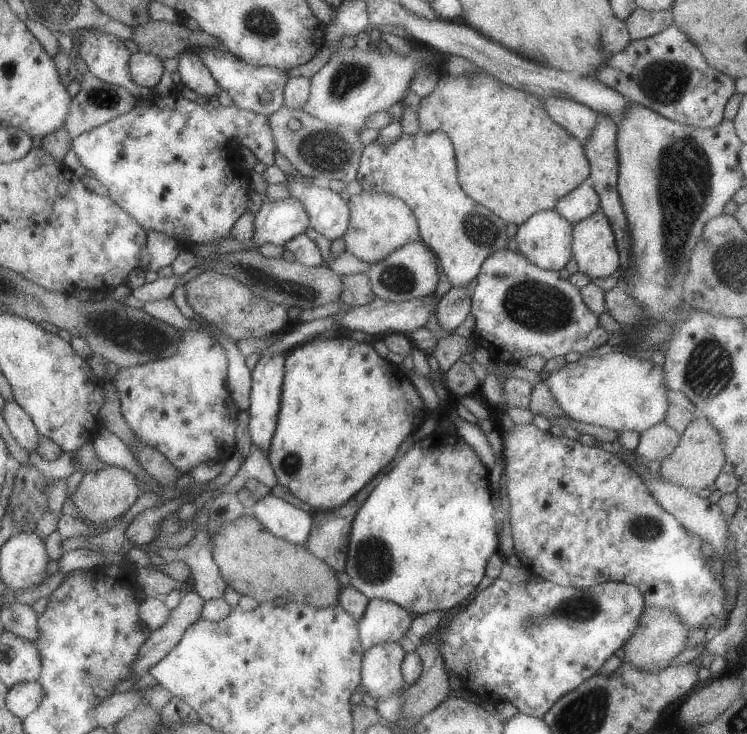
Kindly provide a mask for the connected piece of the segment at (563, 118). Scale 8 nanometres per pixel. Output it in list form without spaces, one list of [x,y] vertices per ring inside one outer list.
[[[551,97],[542,99],[542,102],[551,120],[561,126],[567,134],[571,134],[575,140],[579,140],[581,148],[585,148],[585,142],[591,136],[591,130],[597,124],[599,114],[573,100]]]

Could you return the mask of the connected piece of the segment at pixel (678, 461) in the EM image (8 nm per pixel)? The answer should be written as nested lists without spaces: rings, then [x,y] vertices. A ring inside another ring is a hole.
[[[702,416],[694,418],[687,424],[679,437],[676,447],[660,460],[658,473],[663,480],[682,486],[692,492],[698,492],[714,484],[715,478],[721,472],[721,466],[726,463],[723,450],[721,450],[721,436],[715,432],[715,428]]]

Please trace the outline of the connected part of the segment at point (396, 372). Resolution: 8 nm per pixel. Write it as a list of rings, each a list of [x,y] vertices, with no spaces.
[[[336,336],[328,340],[317,338],[297,346],[288,353],[285,375],[285,386],[283,386],[283,402],[280,410],[280,420],[274,436],[269,458],[275,468],[279,482],[288,488],[297,498],[303,500],[312,512],[333,510],[345,504],[358,490],[361,490],[369,480],[382,468],[385,468],[391,458],[395,456],[399,444],[420,427],[430,412],[426,408],[423,399],[419,396],[413,383],[408,379],[406,373],[398,365],[390,363],[387,359],[381,358],[373,349],[373,346],[364,342],[357,342],[353,338],[341,338]]]

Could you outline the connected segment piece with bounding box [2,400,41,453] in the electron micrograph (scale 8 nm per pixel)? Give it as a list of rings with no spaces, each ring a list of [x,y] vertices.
[[[17,400],[4,402],[2,416],[16,442],[27,452],[37,451],[39,436],[37,425]]]

